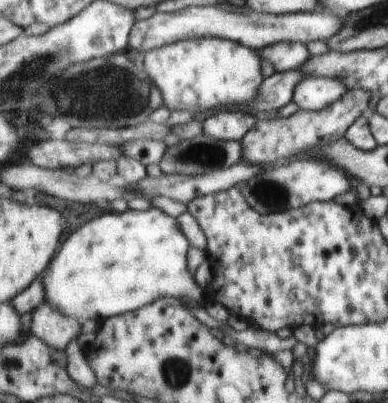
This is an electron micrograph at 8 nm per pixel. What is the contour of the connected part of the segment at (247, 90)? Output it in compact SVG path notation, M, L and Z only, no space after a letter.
M218 37L188 38L153 48L141 58L144 74L155 83L163 96L163 105L172 110L186 112L213 112L218 106L230 104L250 104L256 98L258 84L262 82L260 58L247 45L233 40L222 40Z

